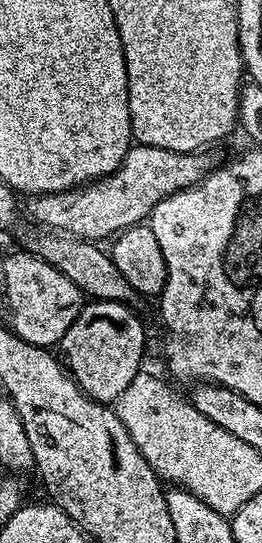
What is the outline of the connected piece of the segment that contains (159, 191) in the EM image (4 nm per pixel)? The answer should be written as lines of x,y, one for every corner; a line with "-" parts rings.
133,143
122,162
108,176
81,184
65,192
51,192
45,196
31,197
32,216
37,225
45,228
55,228
58,232
67,232
68,235
81,240
104,242
124,231
133,228
136,224
145,223
151,217
154,206
162,202
170,194
178,194
178,190
186,190
194,186
199,180
204,179
214,167
214,161
208,157
207,151
179,152
178,150
162,150
158,146
146,146

